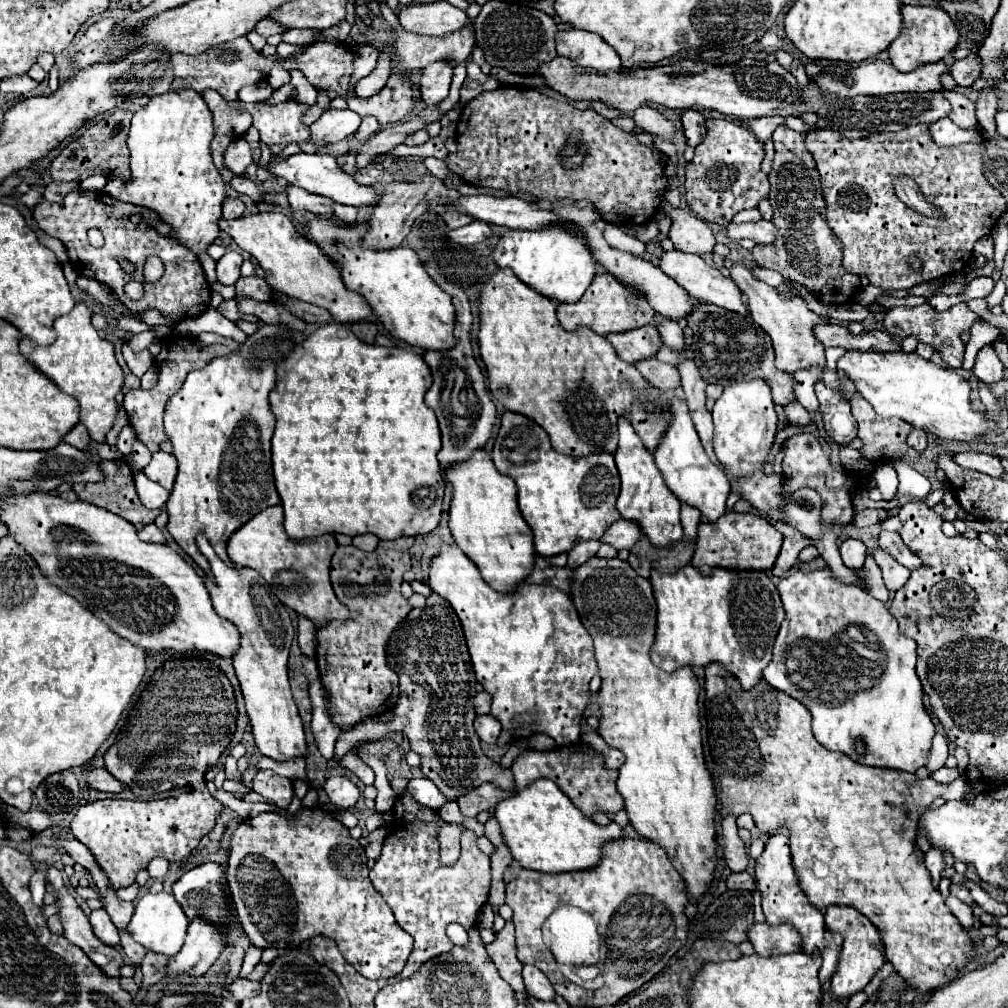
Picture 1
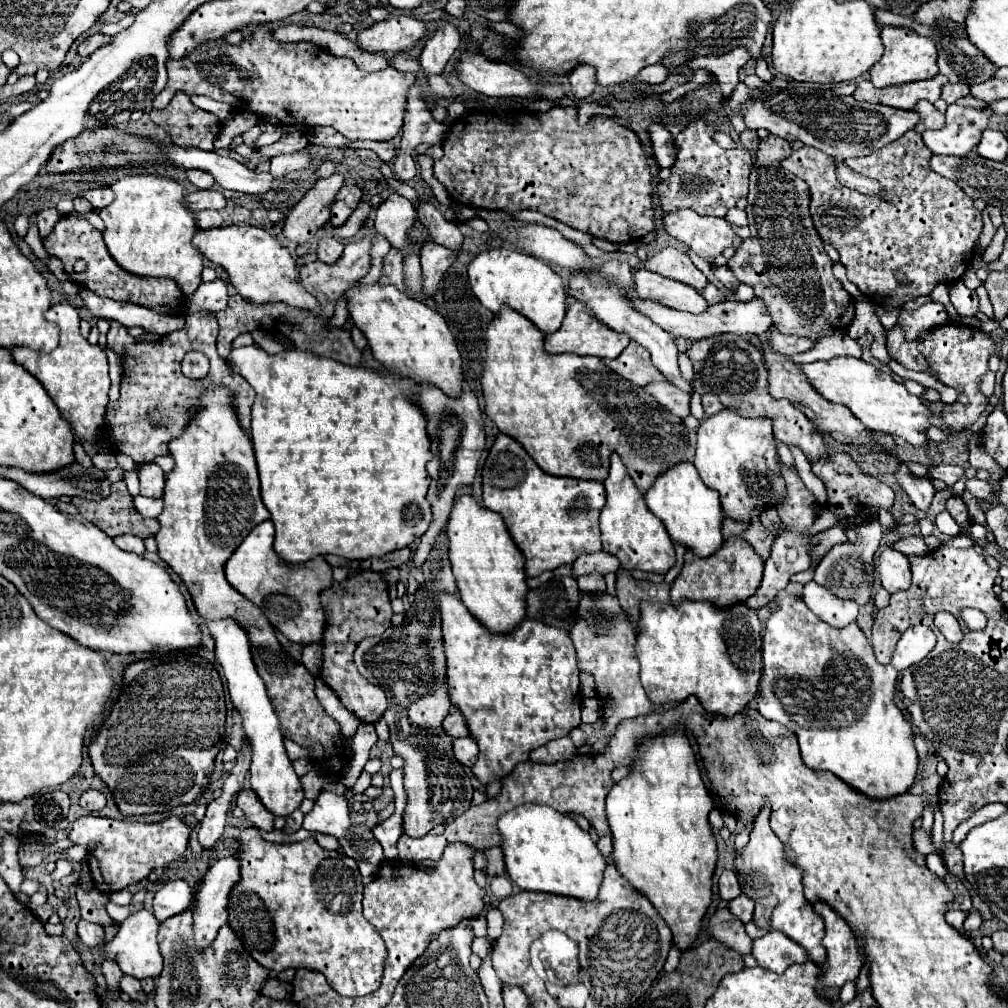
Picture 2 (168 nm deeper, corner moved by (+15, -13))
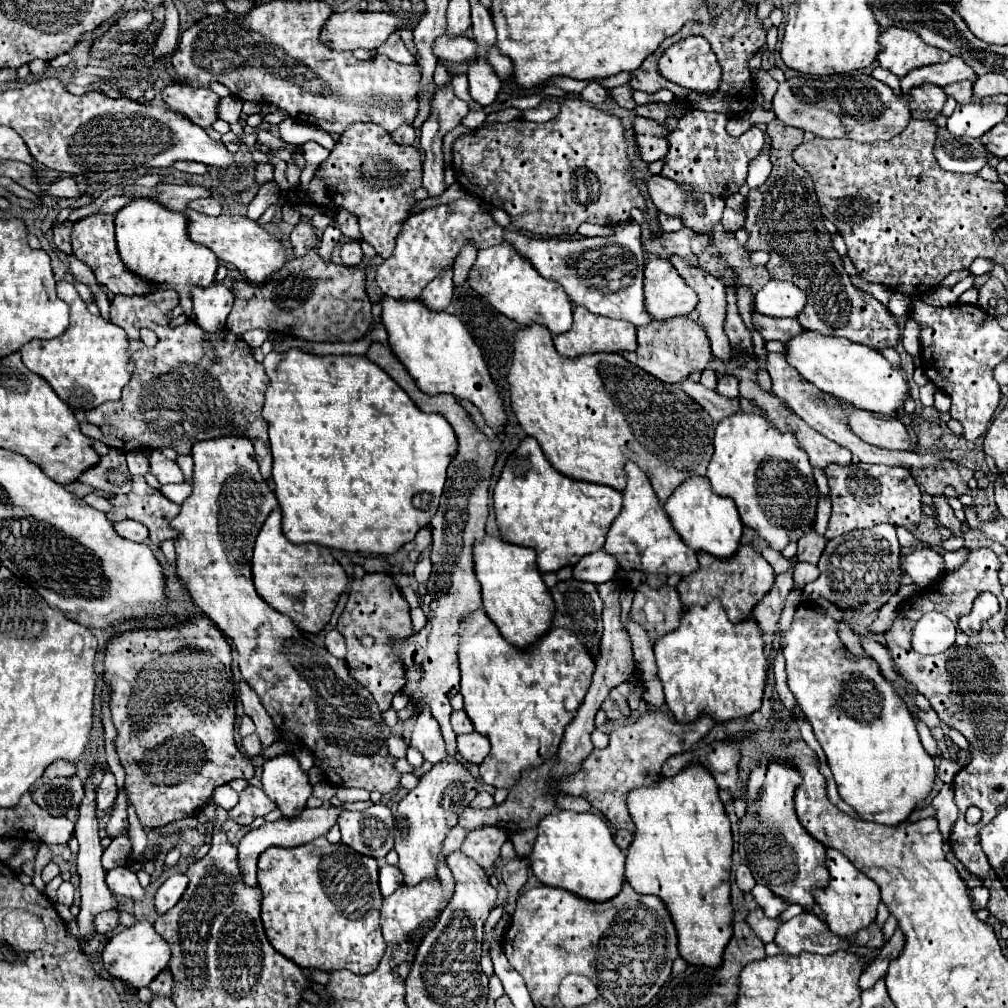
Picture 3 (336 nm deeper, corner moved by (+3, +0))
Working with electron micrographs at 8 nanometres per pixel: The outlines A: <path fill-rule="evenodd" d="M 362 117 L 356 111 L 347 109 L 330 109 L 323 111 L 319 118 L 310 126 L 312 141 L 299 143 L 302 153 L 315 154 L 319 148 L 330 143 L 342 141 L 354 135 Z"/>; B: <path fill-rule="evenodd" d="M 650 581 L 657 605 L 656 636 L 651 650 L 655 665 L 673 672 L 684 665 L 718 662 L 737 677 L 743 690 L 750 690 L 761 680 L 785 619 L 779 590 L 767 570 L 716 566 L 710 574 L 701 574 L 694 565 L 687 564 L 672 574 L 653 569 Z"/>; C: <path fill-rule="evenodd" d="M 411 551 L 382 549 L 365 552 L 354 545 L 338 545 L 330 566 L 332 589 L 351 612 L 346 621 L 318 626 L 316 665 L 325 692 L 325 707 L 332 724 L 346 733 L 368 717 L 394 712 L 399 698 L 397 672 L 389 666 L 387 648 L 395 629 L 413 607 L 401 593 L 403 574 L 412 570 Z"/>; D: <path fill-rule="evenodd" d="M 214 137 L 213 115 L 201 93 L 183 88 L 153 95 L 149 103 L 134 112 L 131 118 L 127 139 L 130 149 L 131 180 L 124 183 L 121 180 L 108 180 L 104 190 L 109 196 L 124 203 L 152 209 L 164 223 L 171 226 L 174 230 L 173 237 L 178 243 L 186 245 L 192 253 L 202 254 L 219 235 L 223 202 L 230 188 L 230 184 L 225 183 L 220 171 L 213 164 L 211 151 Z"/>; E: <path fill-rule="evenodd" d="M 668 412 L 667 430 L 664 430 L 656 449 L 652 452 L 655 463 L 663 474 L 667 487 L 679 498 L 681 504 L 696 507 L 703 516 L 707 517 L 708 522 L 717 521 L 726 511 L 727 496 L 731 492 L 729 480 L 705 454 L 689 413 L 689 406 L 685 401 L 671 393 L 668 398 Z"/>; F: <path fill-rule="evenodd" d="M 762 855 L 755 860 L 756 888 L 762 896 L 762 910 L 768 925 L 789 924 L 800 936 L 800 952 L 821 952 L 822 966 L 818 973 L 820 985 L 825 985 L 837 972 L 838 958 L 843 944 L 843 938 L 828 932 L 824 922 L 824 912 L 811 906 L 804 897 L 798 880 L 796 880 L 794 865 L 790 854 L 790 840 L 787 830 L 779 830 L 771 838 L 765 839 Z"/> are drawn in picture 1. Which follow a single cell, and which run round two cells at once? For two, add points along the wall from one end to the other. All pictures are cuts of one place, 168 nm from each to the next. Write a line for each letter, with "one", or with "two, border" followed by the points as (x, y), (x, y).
A: one
B: one
C: one
D: one
E: one
F: one

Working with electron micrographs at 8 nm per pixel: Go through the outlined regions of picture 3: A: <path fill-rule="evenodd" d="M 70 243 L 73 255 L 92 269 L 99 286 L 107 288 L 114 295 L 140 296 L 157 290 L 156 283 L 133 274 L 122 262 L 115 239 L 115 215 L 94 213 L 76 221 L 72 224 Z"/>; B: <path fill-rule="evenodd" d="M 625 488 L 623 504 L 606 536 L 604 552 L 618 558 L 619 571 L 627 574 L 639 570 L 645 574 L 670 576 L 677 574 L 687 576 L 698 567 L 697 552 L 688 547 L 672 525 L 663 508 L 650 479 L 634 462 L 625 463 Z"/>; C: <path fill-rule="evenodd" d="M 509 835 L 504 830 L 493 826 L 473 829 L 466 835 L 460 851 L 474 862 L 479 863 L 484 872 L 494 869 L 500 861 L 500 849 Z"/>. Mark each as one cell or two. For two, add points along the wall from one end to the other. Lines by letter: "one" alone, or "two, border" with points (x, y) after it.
A: one
B: one
C: one

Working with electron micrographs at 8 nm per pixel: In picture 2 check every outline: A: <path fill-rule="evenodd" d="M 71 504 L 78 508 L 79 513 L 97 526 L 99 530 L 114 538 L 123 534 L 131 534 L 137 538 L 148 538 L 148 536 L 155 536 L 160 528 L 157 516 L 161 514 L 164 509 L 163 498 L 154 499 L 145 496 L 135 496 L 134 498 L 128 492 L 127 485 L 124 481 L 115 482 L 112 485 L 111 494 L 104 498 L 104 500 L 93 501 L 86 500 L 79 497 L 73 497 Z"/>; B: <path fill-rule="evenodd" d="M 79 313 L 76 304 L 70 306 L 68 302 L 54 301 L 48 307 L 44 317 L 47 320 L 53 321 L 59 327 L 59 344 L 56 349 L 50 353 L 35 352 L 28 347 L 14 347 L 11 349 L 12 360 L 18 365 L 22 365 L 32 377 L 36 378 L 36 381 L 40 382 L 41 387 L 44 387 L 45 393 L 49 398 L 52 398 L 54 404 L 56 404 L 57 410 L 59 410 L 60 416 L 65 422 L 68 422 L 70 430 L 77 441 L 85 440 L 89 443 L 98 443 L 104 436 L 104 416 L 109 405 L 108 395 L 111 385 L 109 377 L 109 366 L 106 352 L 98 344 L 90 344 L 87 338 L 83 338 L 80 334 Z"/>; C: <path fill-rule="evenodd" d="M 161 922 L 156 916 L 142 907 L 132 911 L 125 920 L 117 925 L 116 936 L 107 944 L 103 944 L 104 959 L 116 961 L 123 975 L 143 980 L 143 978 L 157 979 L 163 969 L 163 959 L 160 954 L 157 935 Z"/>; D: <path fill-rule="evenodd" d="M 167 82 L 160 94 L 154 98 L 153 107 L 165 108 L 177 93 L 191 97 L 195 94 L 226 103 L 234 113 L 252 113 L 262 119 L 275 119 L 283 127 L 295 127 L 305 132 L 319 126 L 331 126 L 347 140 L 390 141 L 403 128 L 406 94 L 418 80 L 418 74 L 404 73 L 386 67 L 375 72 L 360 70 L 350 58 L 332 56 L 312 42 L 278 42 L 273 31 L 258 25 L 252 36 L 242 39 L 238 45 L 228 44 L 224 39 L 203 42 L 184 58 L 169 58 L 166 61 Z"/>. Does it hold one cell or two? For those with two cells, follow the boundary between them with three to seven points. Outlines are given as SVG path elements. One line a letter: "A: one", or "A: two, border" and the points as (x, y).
A: two, border (133, 498), (133, 506), (141, 515), (156, 519)
B: one
C: one
D: one

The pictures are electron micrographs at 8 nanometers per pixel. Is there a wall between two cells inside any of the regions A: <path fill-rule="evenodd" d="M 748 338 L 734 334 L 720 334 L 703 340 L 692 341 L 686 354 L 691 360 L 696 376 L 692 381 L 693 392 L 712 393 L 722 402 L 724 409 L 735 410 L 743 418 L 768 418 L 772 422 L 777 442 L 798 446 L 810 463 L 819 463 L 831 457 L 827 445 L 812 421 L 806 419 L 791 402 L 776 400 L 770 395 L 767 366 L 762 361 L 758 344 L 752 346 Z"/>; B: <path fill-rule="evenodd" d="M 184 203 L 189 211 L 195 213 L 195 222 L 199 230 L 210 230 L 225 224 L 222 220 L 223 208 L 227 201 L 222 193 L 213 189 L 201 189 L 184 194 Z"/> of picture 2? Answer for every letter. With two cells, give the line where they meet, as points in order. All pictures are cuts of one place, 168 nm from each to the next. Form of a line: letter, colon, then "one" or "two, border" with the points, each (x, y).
A: one
B: two, border (222, 212), (207, 208), (195, 213)

